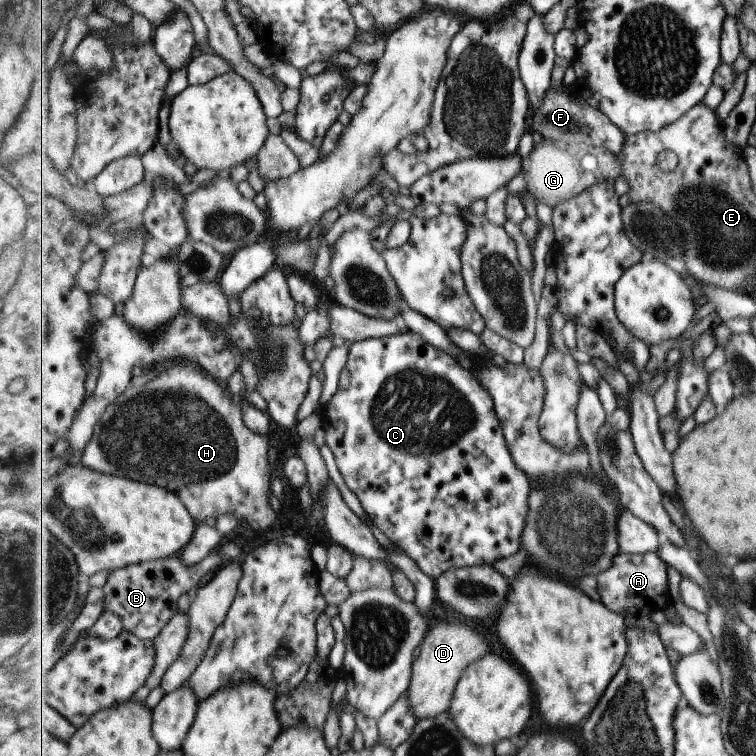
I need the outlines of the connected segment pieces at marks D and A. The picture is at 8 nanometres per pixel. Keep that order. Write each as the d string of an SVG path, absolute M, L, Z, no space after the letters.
M444 621L432 623L414 662L411 686L407 694L411 702L411 710L415 712L419 721L435 718L441 712L450 710L455 689L462 679L463 672L470 664L481 660L487 652L489 652L489 644L473 628L463 623L454 624Z
M657 552L647 554L619 553L615 556L614 564L597 576L597 589L601 593L602 602L614 613L623 614L626 626L657 630L658 624L649 619L658 610L667 610L673 599L669 593L668 562L665 562Z

